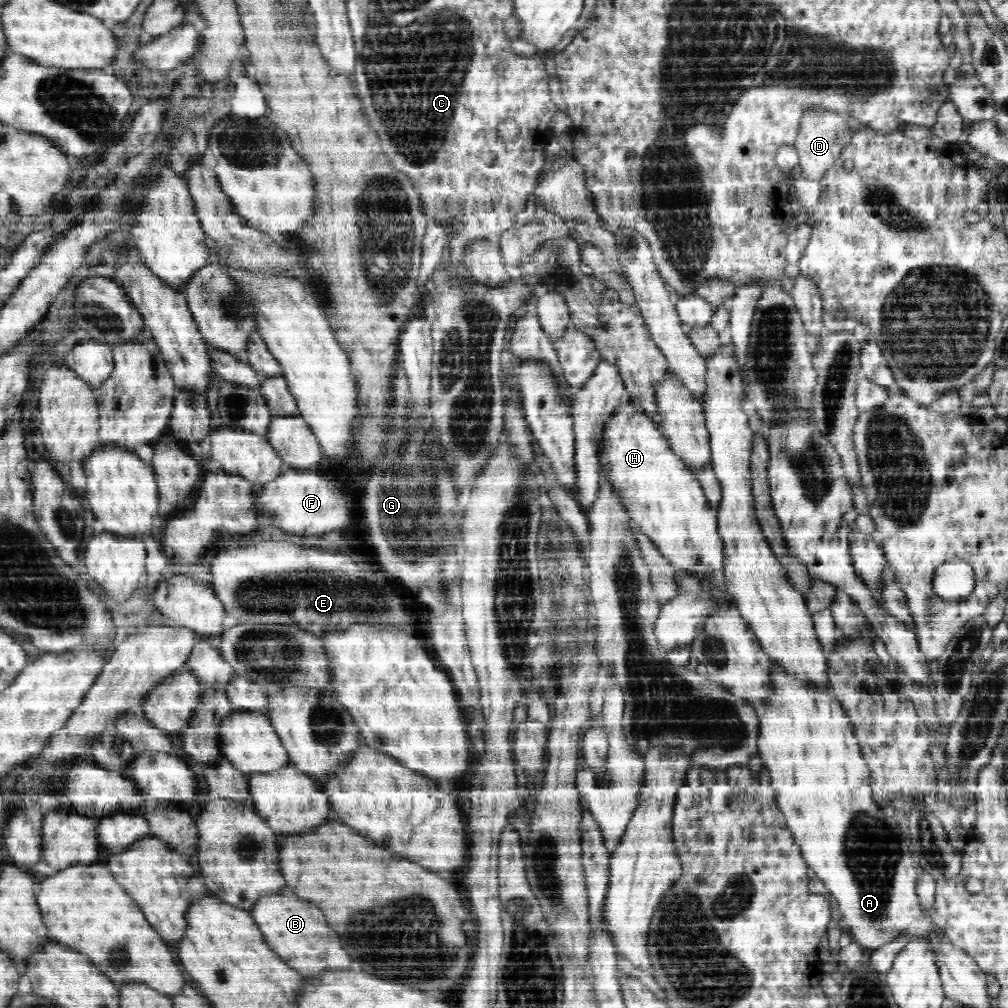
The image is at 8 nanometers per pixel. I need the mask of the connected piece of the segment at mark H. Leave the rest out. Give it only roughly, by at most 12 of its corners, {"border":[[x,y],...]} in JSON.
{"border":[[626,398],[601,476],[675,570],[722,584],[703,486]]}

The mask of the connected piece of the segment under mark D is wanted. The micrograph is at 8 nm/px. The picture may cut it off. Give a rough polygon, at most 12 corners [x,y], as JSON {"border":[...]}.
{"border":[[807,109],[794,144],[819,182],[852,134],[843,114]]}

